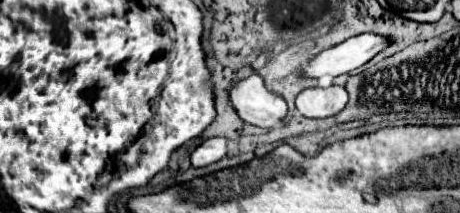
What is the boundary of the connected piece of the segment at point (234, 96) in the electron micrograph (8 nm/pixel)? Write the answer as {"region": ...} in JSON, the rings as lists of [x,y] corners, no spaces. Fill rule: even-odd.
{"region":[[[258,74],[230,84],[228,96],[236,114],[252,126],[274,128],[274,124],[282,122],[288,112],[286,102],[282,102],[284,98],[272,94]]]}

